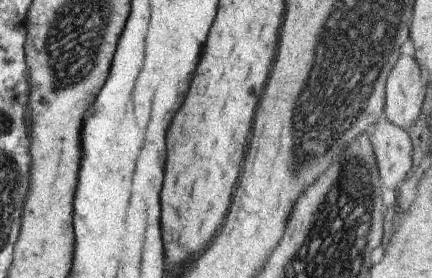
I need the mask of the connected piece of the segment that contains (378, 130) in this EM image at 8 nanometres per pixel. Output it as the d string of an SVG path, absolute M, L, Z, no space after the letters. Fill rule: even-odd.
M380 117L367 136L383 188L396 191L397 183L405 178L412 165L412 147L408 134Z

